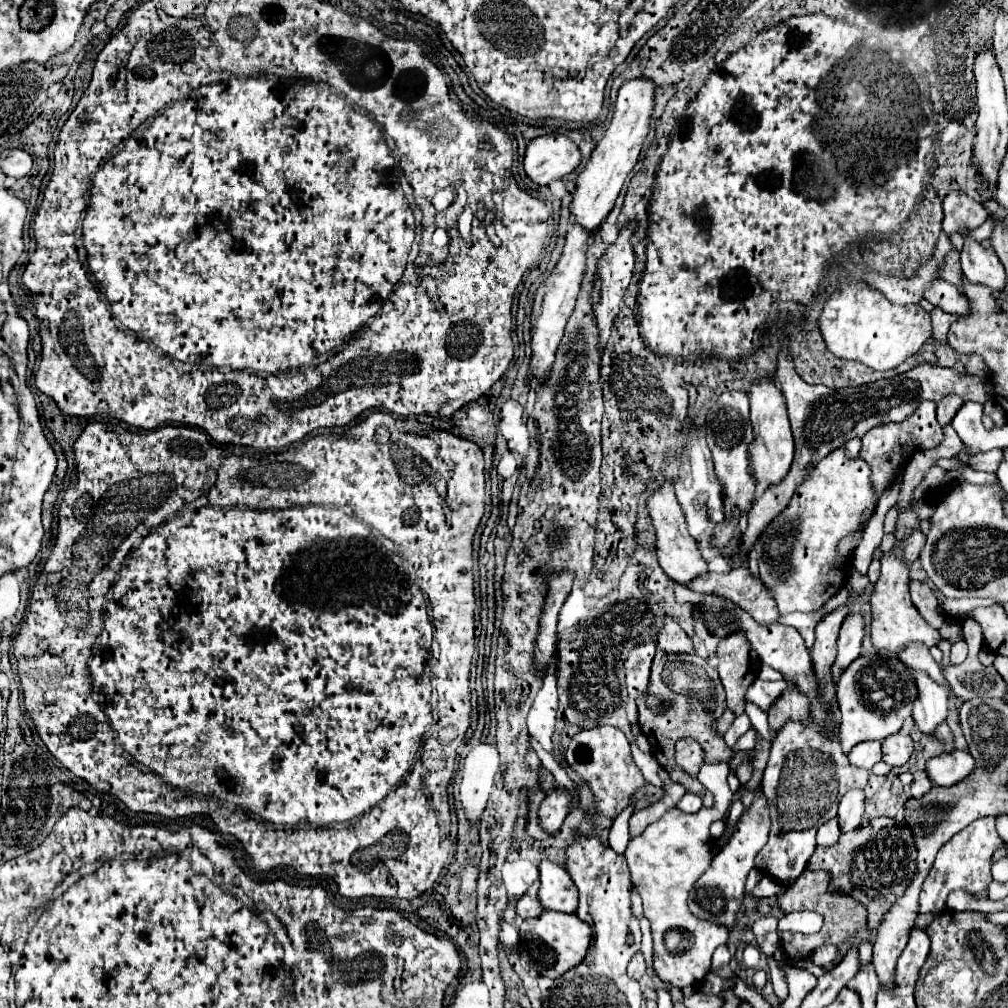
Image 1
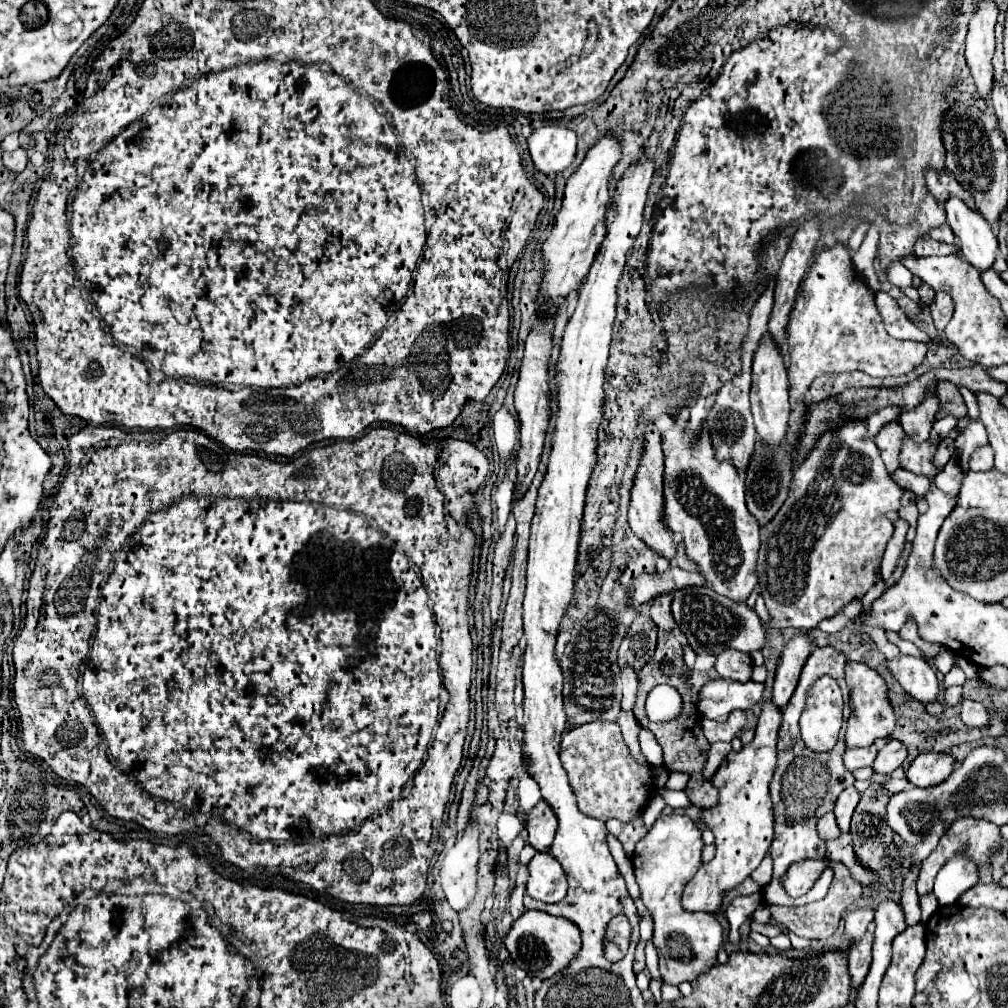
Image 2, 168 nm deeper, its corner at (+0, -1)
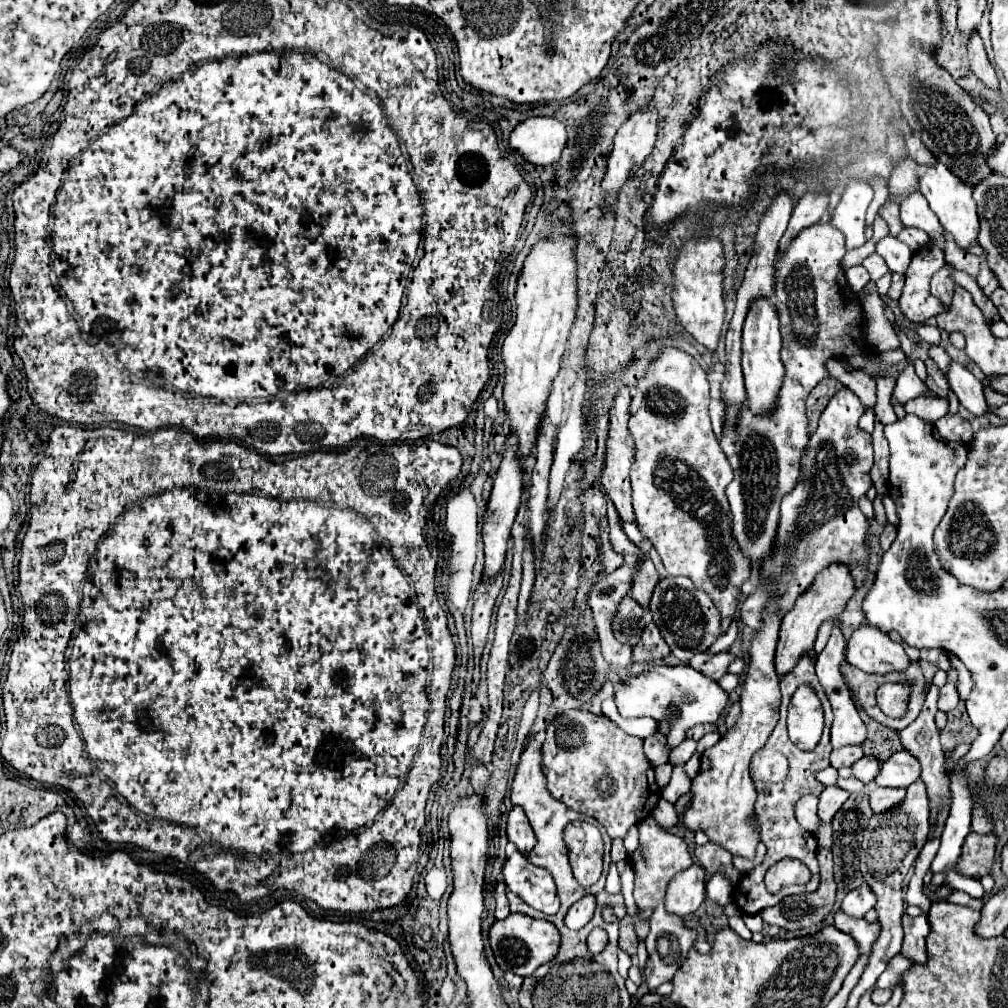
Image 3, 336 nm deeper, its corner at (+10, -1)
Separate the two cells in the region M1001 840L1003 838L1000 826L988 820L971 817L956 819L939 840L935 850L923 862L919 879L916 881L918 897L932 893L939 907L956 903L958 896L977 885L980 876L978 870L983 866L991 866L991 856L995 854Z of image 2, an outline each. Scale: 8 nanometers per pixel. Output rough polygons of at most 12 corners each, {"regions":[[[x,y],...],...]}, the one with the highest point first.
{"regions":[[[956,819],[923,862],[918,897],[932,893],[940,868],[966,856],[978,870],[991,866],[1000,826]],[[966,856],[948,860],[932,887],[939,907],[977,885]]]}

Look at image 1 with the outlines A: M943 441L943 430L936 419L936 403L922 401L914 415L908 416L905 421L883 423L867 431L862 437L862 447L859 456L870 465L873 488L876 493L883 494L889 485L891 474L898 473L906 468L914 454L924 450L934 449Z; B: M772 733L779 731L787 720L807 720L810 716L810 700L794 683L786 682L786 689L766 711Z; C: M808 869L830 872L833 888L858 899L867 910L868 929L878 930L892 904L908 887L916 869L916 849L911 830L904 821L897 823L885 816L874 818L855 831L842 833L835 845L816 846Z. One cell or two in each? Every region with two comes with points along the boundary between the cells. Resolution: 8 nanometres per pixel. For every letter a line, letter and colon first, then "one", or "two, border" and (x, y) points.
A: one
B: one
C: one

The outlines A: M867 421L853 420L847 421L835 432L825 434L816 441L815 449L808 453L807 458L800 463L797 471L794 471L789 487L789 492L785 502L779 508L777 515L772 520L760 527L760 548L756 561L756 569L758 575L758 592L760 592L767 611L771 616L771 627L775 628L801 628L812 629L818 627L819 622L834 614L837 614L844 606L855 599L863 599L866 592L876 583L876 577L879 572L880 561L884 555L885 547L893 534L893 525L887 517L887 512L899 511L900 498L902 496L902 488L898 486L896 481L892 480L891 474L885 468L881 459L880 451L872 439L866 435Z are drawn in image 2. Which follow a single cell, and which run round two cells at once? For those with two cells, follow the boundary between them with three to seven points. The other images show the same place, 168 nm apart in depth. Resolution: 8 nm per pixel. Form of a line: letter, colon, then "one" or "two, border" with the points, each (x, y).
A: one

